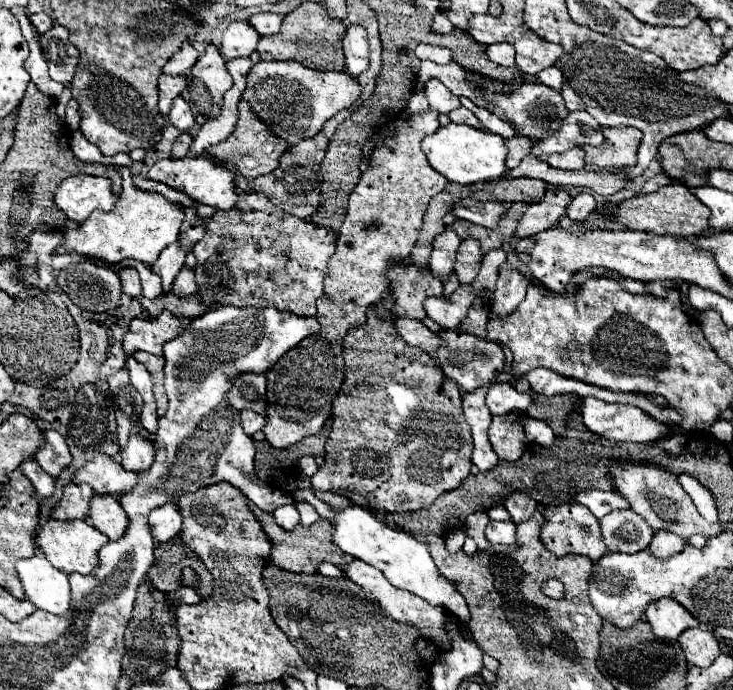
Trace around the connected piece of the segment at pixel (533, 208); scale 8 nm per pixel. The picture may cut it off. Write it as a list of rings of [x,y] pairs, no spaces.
[[[547,189],[545,199],[531,203],[527,213],[519,219],[515,237],[517,239],[533,237],[549,229],[553,221],[557,221],[557,217],[565,215],[565,207],[569,205],[569,201],[571,201],[571,195],[565,189]]]

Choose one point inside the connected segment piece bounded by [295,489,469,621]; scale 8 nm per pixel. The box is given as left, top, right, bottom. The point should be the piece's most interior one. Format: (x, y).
(406, 561)

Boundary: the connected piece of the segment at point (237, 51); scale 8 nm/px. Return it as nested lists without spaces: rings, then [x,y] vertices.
[[[233,21],[223,33],[223,45],[219,51],[225,59],[253,57],[257,41],[259,35],[249,21]]]

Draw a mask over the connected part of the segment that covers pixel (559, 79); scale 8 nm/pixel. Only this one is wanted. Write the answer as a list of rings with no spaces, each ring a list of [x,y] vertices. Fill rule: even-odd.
[[[549,67],[549,69],[541,71],[537,77],[539,77],[541,83],[545,83],[545,85],[557,89],[557,91],[559,91],[561,85],[563,85],[563,75],[561,75],[561,71],[559,71],[557,67]]]

